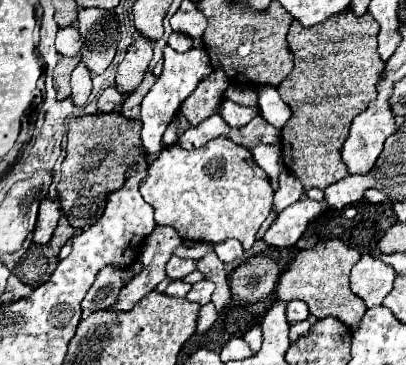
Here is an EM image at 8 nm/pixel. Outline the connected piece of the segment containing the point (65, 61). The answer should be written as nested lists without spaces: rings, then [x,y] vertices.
[[[72,56],[72,58],[60,58],[56,68],[54,68],[54,88],[58,94],[58,100],[64,100],[70,96],[70,74],[72,70],[78,66],[80,56]]]

